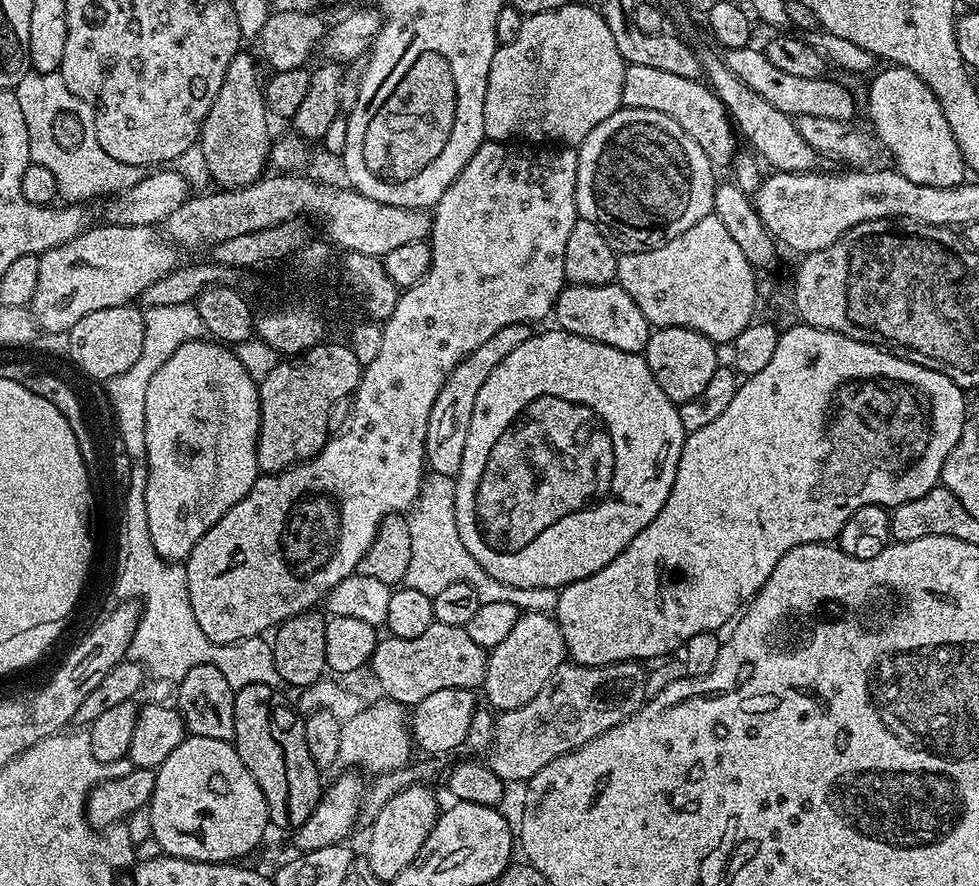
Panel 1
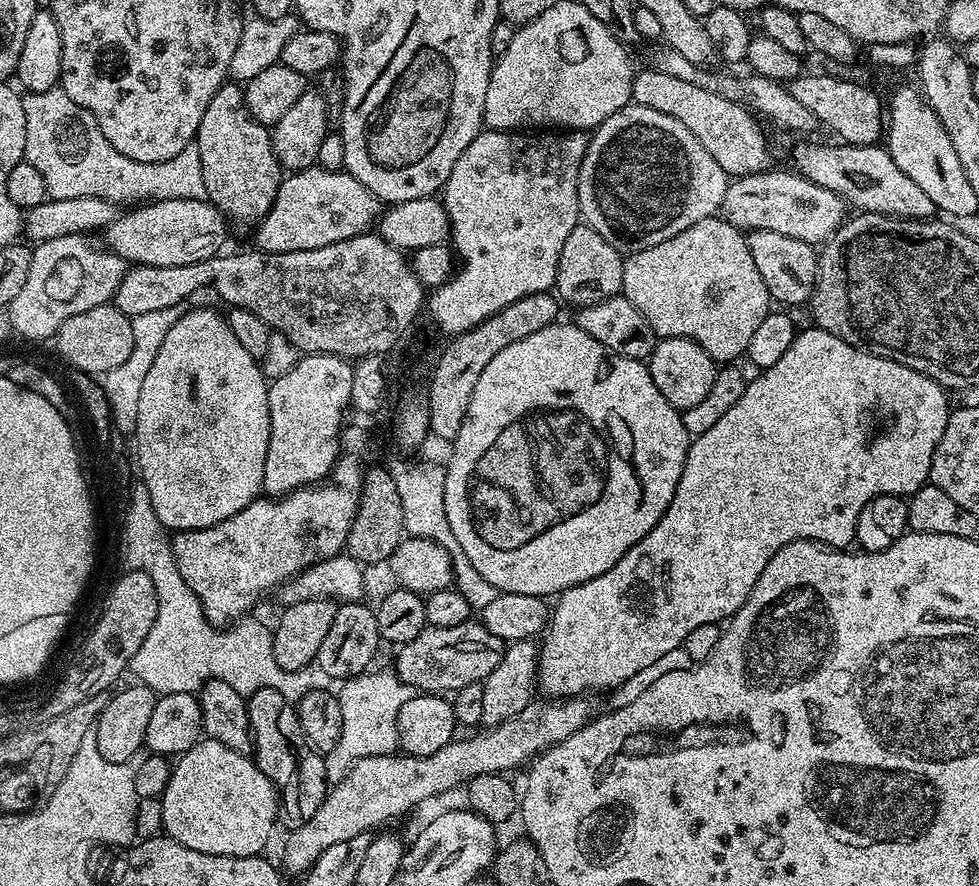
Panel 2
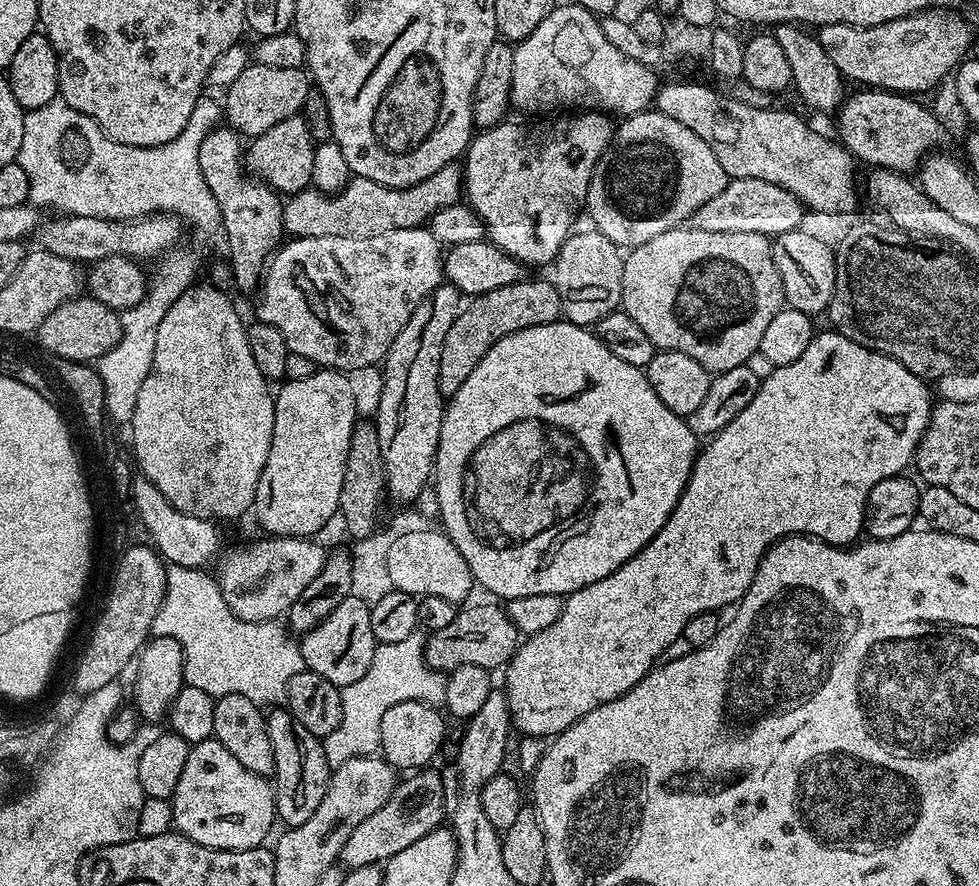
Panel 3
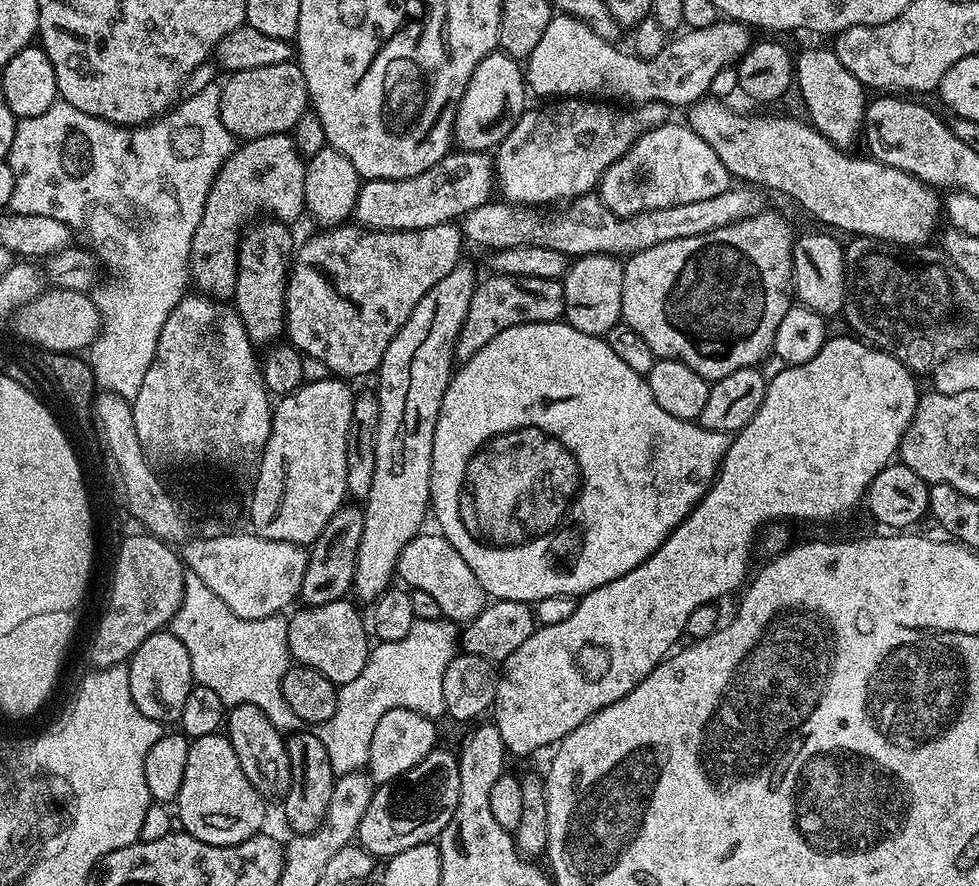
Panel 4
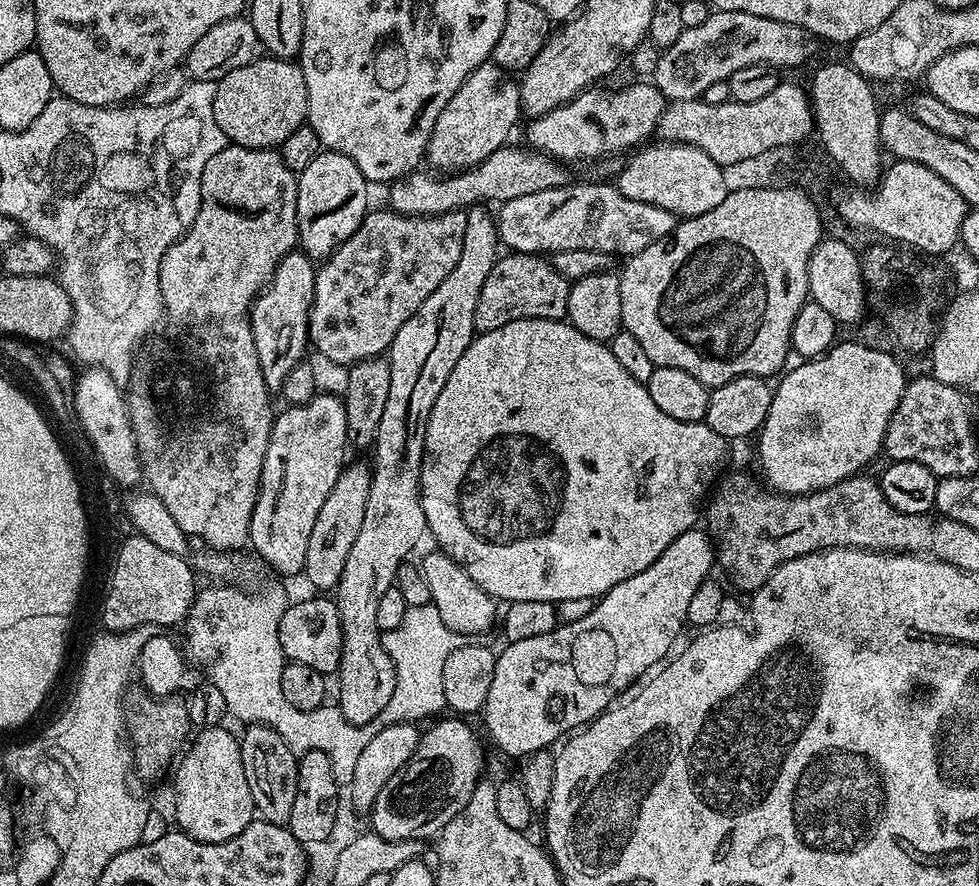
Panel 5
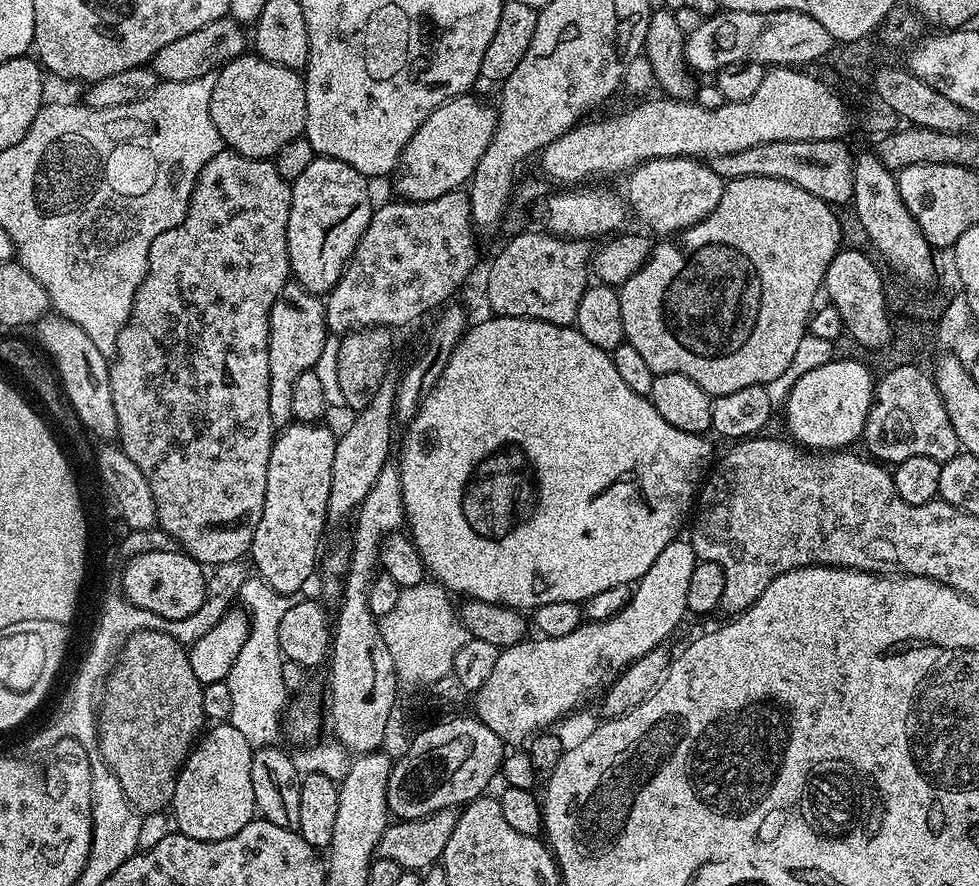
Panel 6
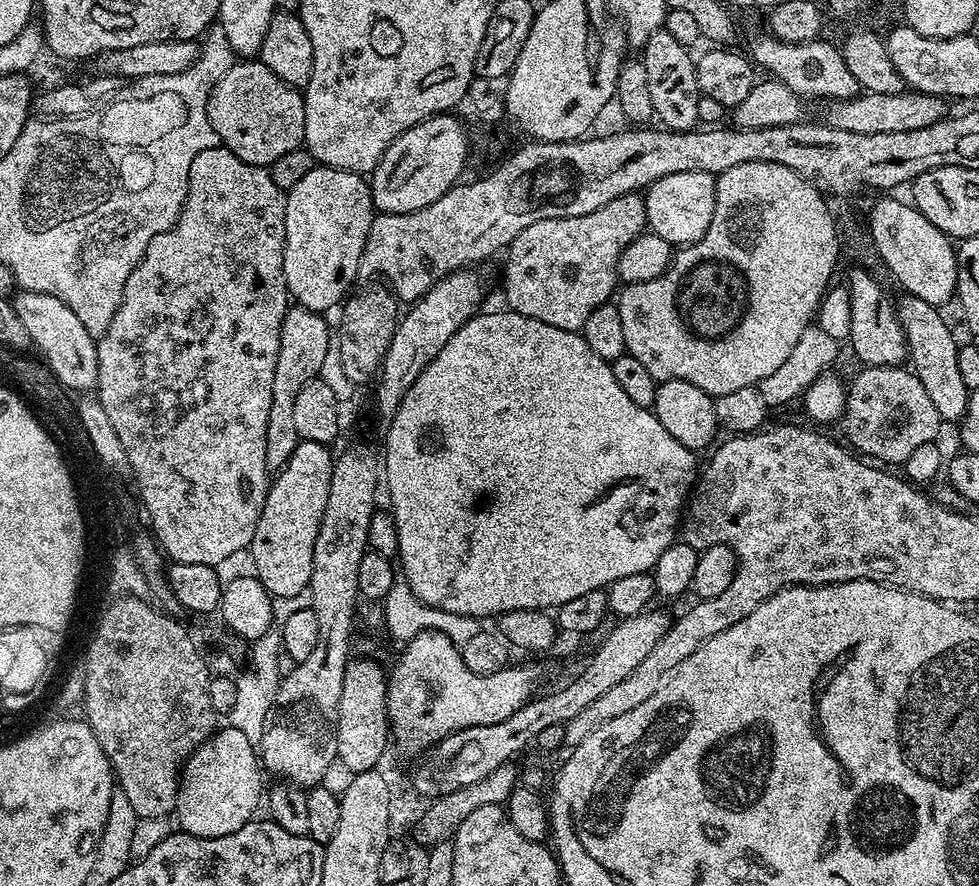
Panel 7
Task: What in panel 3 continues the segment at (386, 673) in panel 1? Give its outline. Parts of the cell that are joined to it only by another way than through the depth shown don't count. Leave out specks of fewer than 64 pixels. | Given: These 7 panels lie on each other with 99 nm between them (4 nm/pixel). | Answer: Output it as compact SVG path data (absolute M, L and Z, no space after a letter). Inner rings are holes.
M476 604L467 608L457 611L454 622L450 622L446 630L438 630L427 637L424 661L441 674L447 674L458 666L503 669L522 643L522 634L501 605L499 608L496 604Z

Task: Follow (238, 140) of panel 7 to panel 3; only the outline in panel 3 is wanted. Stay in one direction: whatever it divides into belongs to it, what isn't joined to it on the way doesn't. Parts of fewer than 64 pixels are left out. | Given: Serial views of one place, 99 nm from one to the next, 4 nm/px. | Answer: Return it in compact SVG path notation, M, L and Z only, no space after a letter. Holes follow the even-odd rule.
M252 62L223 93L222 116L227 127L240 133L241 137L261 136L278 126L278 122L297 115L303 109L309 89L310 77L304 68L281 70Z

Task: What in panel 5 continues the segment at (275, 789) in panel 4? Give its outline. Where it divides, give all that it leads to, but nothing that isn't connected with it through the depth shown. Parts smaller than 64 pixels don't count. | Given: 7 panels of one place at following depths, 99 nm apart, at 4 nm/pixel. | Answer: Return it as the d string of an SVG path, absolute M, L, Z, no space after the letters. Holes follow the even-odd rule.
M249 724L243 731L238 736L242 762L259 819L269 820L272 824L287 825L290 810L294 806L294 794L298 794L297 753L286 746L284 739L269 724Z

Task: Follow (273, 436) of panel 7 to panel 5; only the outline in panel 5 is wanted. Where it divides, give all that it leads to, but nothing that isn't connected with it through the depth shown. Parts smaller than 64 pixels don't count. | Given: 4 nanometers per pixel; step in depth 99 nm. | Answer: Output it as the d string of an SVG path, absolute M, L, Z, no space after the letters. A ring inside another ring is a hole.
M302 250L287 252L252 304L254 346L258 350L258 366L262 366L262 378L269 393L279 393L286 374L301 364L309 351L308 315L312 309L315 281L314 262Z

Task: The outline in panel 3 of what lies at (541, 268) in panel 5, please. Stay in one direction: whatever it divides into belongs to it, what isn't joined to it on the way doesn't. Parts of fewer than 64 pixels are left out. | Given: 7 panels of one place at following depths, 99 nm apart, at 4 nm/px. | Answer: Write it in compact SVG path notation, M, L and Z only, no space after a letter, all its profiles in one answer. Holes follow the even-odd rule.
M525 278L510 286L502 286L498 290L490 290L486 294L467 301L460 316L450 326L450 334L446 334L446 342L442 346L442 362L438 370L440 392L445 398L451 398L466 382L470 370L482 362L482 354L494 346L502 338L514 334L518 330L526 330L530 326L546 326L561 319L560 295L555 283L548 280L531 280Z

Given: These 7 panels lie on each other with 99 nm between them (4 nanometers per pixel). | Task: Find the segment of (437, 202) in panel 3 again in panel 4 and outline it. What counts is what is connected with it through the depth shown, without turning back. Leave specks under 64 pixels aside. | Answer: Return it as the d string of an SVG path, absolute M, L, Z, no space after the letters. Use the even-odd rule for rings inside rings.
M452 150L452 151L449 151L447 156L444 156L443 158L441 158L437 162L437 164L435 164L434 166L430 166L430 170L422 170L422 174L414 174L410 178L402 178L401 180L364 180L363 183L361 183L361 185L360 185L360 193L358 194L358 198L356 199L356 210L354 213L354 220L355 220L355 223L357 225L359 225L359 227L371 228L372 231L374 231L374 232L401 232L402 230L426 230L430 226L438 226L439 224L450 224L450 223L459 221L470 210L474 210L478 206L482 206L483 204L489 203L489 201L491 201L493 199L492 188L493 188L493 192L494 192L494 185L496 183L497 183L497 179L496 179L496 170L494 167L494 160L493 160L493 157L491 155L489 155L488 152L465 152L463 150Z

